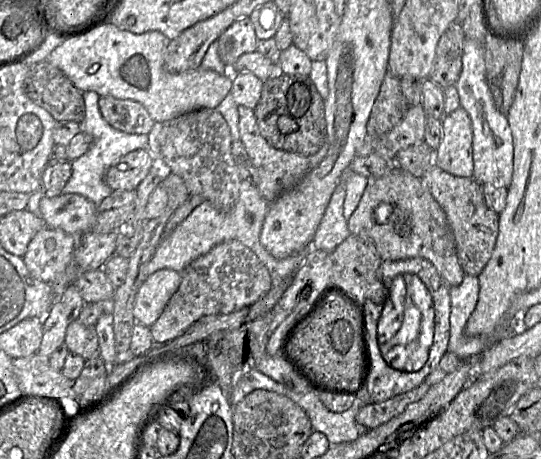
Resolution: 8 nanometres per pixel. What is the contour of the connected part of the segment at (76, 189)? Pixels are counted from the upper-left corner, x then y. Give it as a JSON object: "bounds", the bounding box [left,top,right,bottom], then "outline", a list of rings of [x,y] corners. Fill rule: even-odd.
{"bounds":[62,91,148,207],"outline":[[[94,91],[83,92],[85,117],[80,125],[81,132],[90,134],[93,143],[90,149],[79,158],[71,161],[72,173],[62,193],[77,193],[92,201],[97,207],[108,197],[112,189],[105,182],[107,170],[126,154],[137,149],[148,150],[148,134],[129,134],[113,128],[102,117],[98,100],[99,94]]]}

